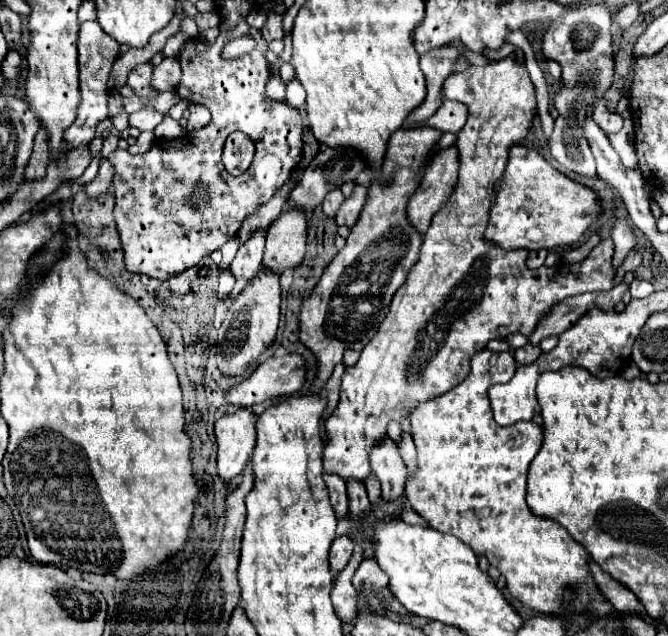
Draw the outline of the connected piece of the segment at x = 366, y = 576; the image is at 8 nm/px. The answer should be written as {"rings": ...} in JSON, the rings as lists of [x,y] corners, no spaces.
{"rings":[[[364,559],[352,579],[352,585],[358,591],[372,591],[372,589],[384,589],[388,585],[388,575],[378,567],[374,559]]]}

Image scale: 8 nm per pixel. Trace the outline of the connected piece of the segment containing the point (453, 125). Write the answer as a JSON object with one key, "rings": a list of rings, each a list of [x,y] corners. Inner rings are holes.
{"rings":[[[444,99],[444,105],[438,109],[438,113],[430,119],[430,125],[444,131],[444,133],[458,133],[465,125],[468,118],[468,109],[458,101]]]}

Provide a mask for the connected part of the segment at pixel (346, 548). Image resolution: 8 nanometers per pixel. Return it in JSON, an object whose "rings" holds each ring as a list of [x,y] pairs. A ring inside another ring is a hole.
{"rings":[[[350,537],[334,539],[334,543],[330,547],[330,569],[334,573],[342,571],[348,565],[348,561],[352,557],[352,549],[354,549],[354,543]]]}

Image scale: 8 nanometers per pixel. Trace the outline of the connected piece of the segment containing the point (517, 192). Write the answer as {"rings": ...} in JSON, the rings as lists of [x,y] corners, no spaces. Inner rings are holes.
{"rings":[[[514,145],[508,153],[508,165],[506,165],[504,177],[500,179],[494,193],[486,239],[502,249],[528,249],[528,251],[548,249],[550,251],[560,245],[574,245],[588,231],[588,227],[596,221],[598,215],[600,215],[600,205],[598,205],[596,193],[570,181],[566,175],[562,175],[558,169],[546,163],[538,151],[528,149],[524,145]],[[536,229],[540,229],[542,233],[538,241],[536,241]]]}

